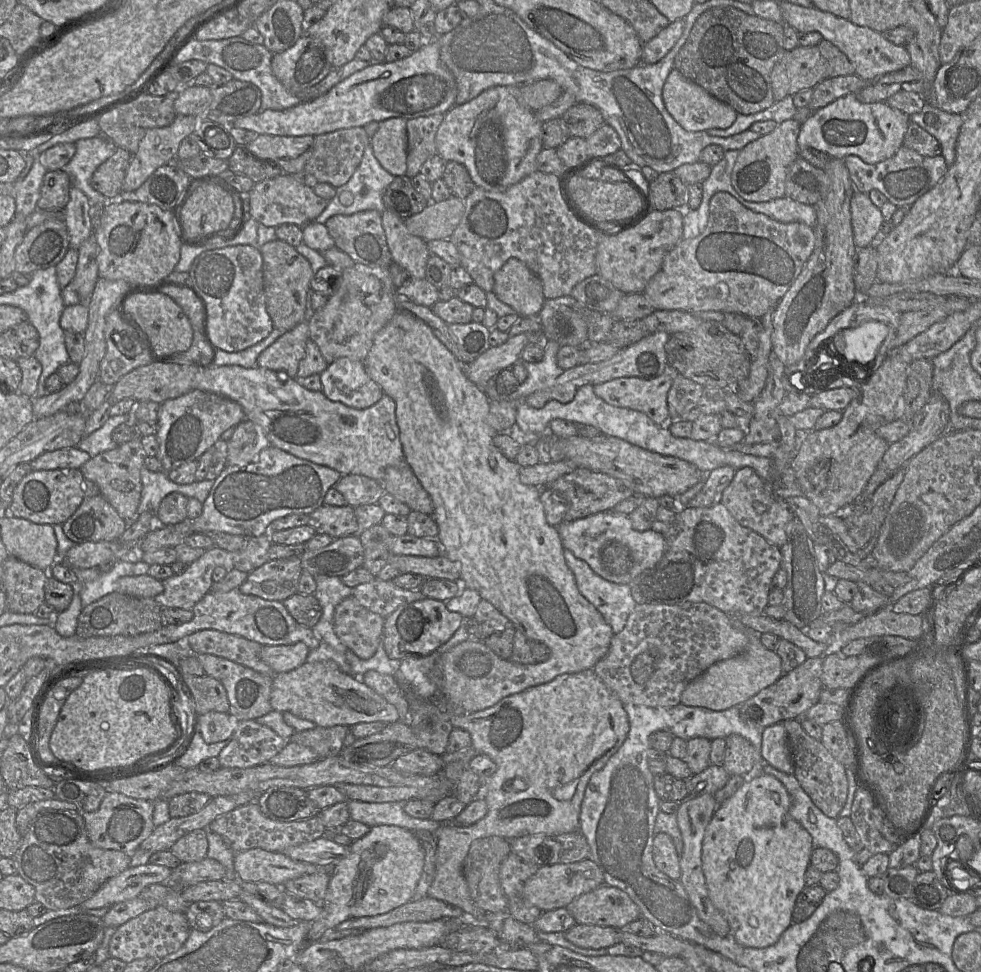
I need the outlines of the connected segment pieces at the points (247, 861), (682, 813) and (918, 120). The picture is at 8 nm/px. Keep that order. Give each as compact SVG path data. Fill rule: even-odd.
M253 848L234 854L238 880L266 882L283 888L288 881L322 869L314 864L293 860L283 853Z
M704 794L694 798L686 798L681 802L676 813L677 823L683 839L683 853L680 858L681 878L679 879L694 905L699 918L715 933L726 936L730 932L728 921L714 906L709 896L708 887L702 868L702 842L705 830L717 808L714 795Z
M926 102L920 112L910 115L910 120L929 132L940 142L942 147L941 155L945 159L947 166L950 167L955 161L956 143L964 120L963 113L945 112ZM928 113L937 117L935 125L928 125L925 122L925 116Z

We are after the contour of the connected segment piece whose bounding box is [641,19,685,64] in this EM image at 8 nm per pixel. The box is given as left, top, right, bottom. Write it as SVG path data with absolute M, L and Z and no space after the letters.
M678 19L664 28L658 35L643 45L641 64L655 64L676 44L685 27L685 20Z

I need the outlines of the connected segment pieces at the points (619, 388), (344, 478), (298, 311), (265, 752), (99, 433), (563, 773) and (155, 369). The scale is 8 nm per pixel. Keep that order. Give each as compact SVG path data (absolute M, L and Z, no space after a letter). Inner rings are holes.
M667 364L663 374L654 380L622 377L593 386L596 396L606 403L645 413L657 425L668 425L672 420L667 395L678 371Z
M356 474L342 475L333 487L353 508L360 505L377 504L385 493L380 481Z
M276 239L259 248L263 258L263 285L267 312L273 326L280 331L289 331L306 320L307 301L314 271L309 261L294 246Z
M240 721L217 758L222 768L249 768L269 763L285 746L284 739L268 726Z
M133 411L128 414L110 416L102 427L85 436L77 448L89 453L92 457L105 451L115 449L118 445L112 440L113 430L122 423L133 419Z
M587 669L587 670L584 670L581 672L577 672L577 673L566 673L566 674L559 675L547 683L540 684L537 686L533 686L533 687L528 688L528 689L526 689L522 692L519 692L517 694L507 696L507 697L503 698L502 700L500 700L497 704L495 704L489 708L486 708L484 710L481 710L481 711L477 711L477 712L467 712L466 711L466 713L464 713L464 714L449 714L449 713L447 713L447 710L444 709L444 713L447 714L449 721L451 722L453 727L459 727L459 728L464 729L467 732L469 732L471 739L472 739L471 745L475 748L477 753L481 753L481 754L485 754L487 756L489 756L497 765L497 769L496 769L495 773L489 779L484 779L484 789L483 789L481 796L483 796L484 799L486 800L487 806L488 806L487 814L481 820L479 820L478 822L476 822L470 826L459 826L457 824L452 824L452 823L443 823L443 824L440 824L439 827L434 832L436 842L437 842L436 864L435 864L436 867L435 867L435 876L434 876L433 882L432 882L432 884L428 890L427 896L441 900L441 901L444 901L447 904L450 904L452 906L459 908L463 913L463 917L465 917L465 925L467 925L468 923L472 923L472 922L480 922L480 913L484 913L484 912L477 909L473 900L471 899L469 889L468 889L466 880L465 880L464 875L463 875L463 864L464 864L464 860L468 854L471 843L476 839L489 837L489 836L500 836L502 838L505 838L505 839L511 841L511 840L518 838L520 836L529 835L529 834L544 834L547 836L555 836L555 835L559 835L559 834L566 834L566 833L570 833L570 832L579 831L579 829L580 829L579 817L580 817L581 805L582 805L582 801L584 798L585 789L587 787L587 784L588 784L591 776L596 771L601 770L606 765L606 763L611 758L611 756L613 756L620 749L622 744L624 743L625 739L627 738L628 732L629 732L629 719L628 719L628 715L627 715L627 712L624 708L624 704L622 703L622 701L604 684L604 682L597 676L594 669Z
M153 361L148 365L140 366L130 371L113 386L111 395L114 402L130 398L137 402L153 401L163 403L166 400L177 398L192 390L192 381L199 372L198 365L184 363L162 363Z

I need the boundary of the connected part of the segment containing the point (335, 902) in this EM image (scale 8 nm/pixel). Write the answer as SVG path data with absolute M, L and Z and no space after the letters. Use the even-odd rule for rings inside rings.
M393 825L370 827L369 832L349 846L349 853L331 868L327 892L322 903L320 917L310 922L308 940L318 941L328 929L337 927L345 920L385 914L412 900L421 877L425 852L414 832Z

